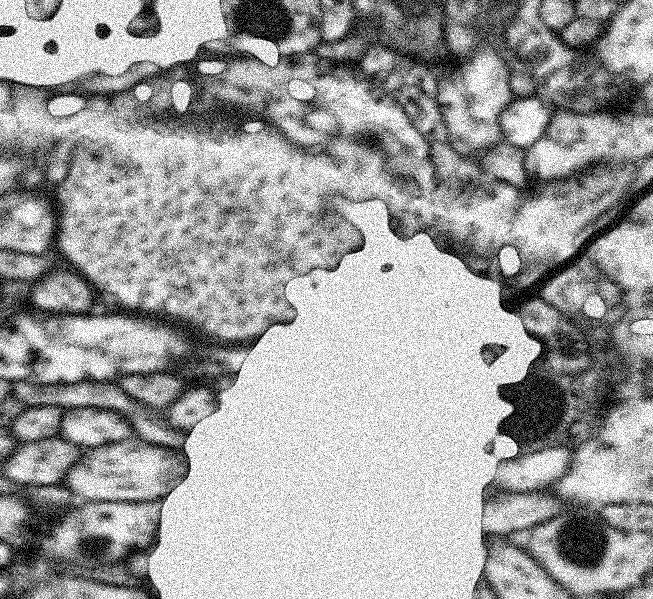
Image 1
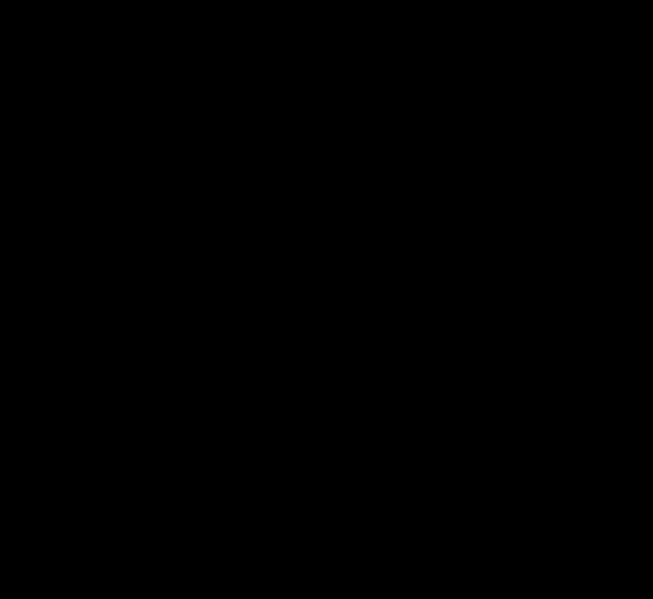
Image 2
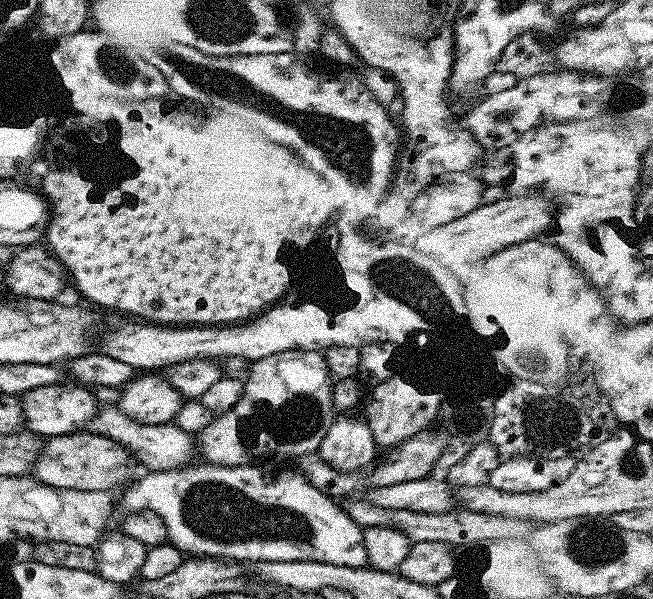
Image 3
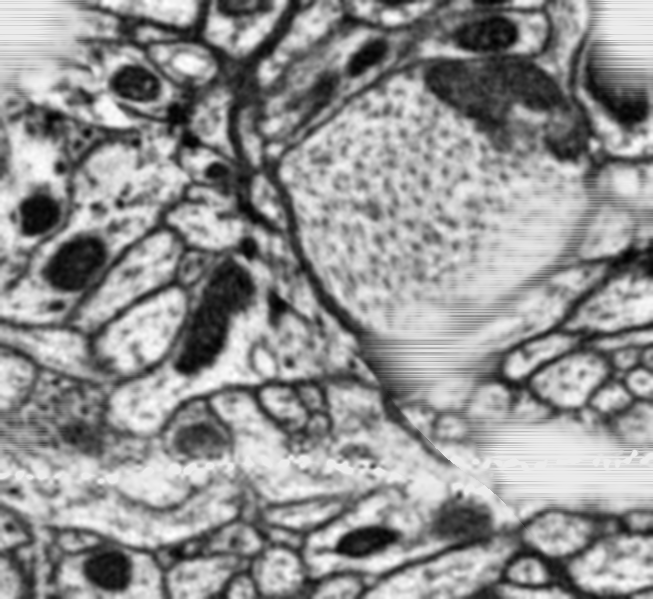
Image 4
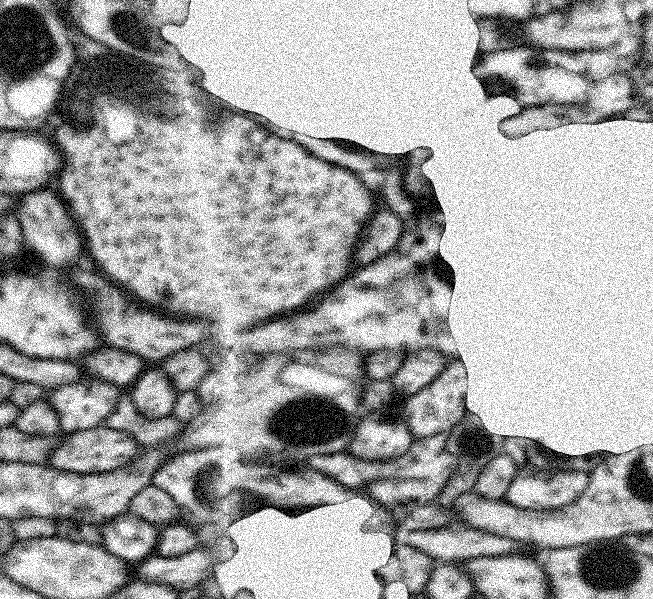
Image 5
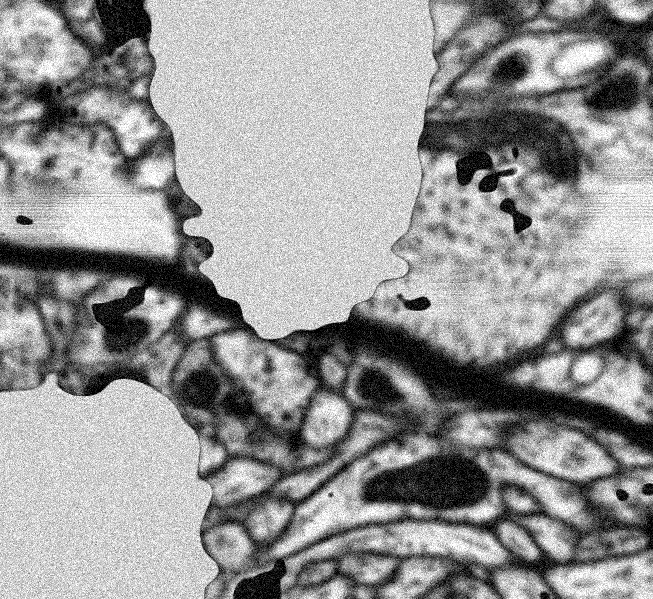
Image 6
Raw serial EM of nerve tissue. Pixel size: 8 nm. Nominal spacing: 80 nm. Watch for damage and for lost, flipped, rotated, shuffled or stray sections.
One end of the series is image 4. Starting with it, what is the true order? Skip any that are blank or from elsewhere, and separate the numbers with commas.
4, 5, 3, 6, 1

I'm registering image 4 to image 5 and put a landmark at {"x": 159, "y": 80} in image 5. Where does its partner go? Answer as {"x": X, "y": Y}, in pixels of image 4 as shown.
{"x": 478, "y": 72}

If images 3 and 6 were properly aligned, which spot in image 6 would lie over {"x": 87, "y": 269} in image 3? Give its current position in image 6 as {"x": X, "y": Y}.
{"x": 558, "y": 305}

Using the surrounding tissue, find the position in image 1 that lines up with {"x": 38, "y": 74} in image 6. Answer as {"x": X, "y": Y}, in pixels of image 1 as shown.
{"x": 642, "y": 68}

